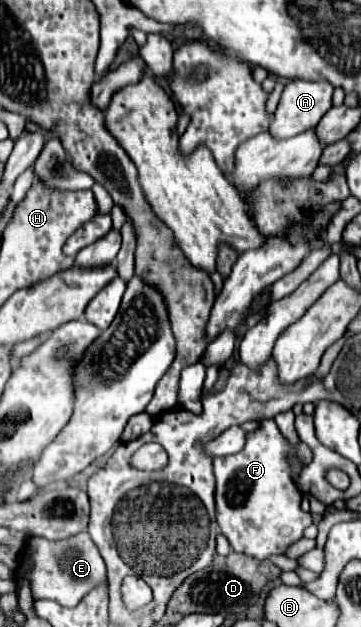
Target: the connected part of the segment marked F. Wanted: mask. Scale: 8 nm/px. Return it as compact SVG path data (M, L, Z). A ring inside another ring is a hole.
M265 419L257 431L247 433L245 447L239 453L213 459L217 523L233 551L247 553L255 559L267 559L275 553L283 555L285 549L301 539L303 531L313 523L311 515L303 513L299 507L303 495L293 481L289 455L301 465L307 465L311 459L311 451L305 443L289 447L277 423Z

